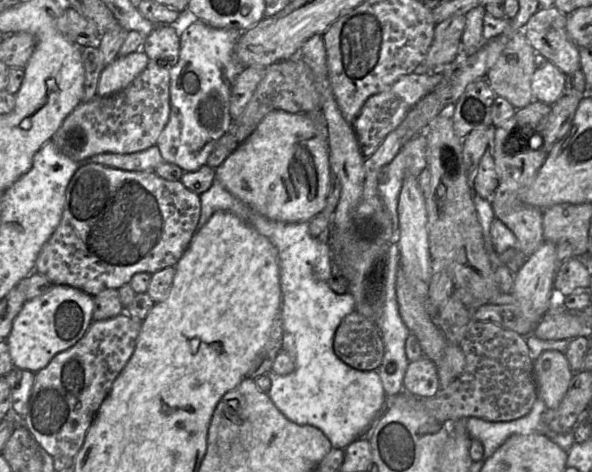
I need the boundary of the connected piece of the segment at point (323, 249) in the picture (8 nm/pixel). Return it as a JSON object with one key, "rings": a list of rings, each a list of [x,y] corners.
{"rings":[[[216,179],[210,188],[200,195],[200,204],[201,212],[197,230],[216,211],[228,211],[237,215],[260,234],[267,237],[278,251],[282,292],[280,313],[283,326],[282,350],[293,357],[296,368],[292,373],[284,376],[271,371],[268,373],[271,387],[267,394],[274,405],[290,421],[298,425],[312,425],[320,429],[330,440],[332,448],[345,449],[354,440],[365,437],[370,426],[383,414],[387,396],[393,396],[404,391],[404,376],[410,363],[405,352],[405,342],[410,331],[399,314],[396,298],[396,276],[399,269],[399,251],[396,238],[395,242],[390,242],[388,248],[388,272],[385,281],[384,301],[374,316],[374,322],[380,330],[384,342],[383,360],[377,371],[361,371],[340,360],[333,348],[333,339],[337,327],[348,314],[355,310],[354,298],[349,291],[344,294],[335,293],[331,289],[329,281],[319,280],[313,273],[313,268],[326,268],[326,259],[330,259],[330,229],[325,229],[318,237],[313,237],[309,231],[309,222],[289,223],[270,220],[234,197]]]}

